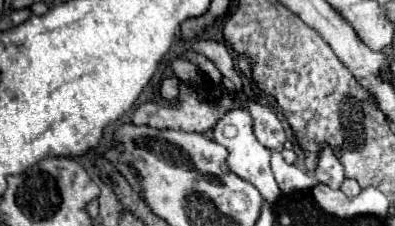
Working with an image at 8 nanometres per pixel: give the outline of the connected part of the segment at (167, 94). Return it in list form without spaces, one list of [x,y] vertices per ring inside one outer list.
[[[168,77],[162,81],[160,85],[160,95],[166,99],[166,101],[174,101],[178,99],[178,93],[180,93],[180,79],[178,77]]]

